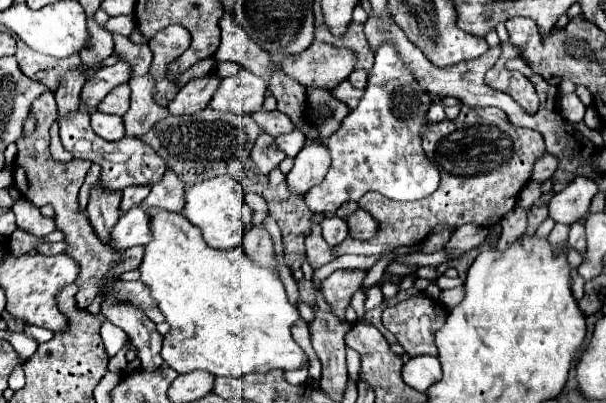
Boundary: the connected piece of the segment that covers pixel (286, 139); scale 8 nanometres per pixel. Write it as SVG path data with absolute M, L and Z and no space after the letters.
M295 129L295 131L287 133L287 135L273 137L273 141L275 141L275 145L277 145L287 157L295 157L295 155L303 149L303 145L305 145L305 135L303 135L299 129Z

